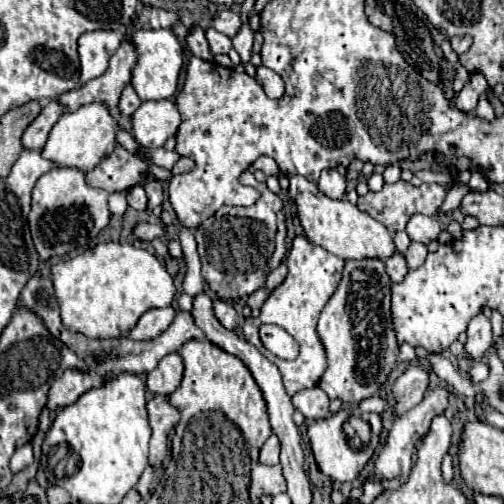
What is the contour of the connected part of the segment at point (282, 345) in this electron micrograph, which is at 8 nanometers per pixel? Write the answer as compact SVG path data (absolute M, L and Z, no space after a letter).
M261 326L261 342L265 344L265 348L285 360L293 360L299 354L297 342L279 326Z

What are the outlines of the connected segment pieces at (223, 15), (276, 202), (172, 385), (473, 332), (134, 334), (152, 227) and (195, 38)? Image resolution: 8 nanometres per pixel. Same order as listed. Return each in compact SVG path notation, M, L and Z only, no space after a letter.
M225 8L225 10L221 10L221 12L213 18L213 28L215 28L217 32L233 38L233 36L239 34L239 30L241 30L241 18L239 18L239 14L235 14L235 12L231 12L229 8Z
M245 170L239 178L241 184L257 184L261 198L249 208L223 206L199 224L197 252L203 266L203 278L209 288L223 300L239 300L265 286L265 280L273 268L277 268L287 254L287 220L283 214L283 200L273 194L265 182L257 182L255 176Z
M173 352L167 354L153 372L147 374L147 390L153 394L173 394L183 378L183 358L181 354Z
M479 312L467 328L467 342L465 342L465 352L467 358L481 358L493 344L493 334L491 334L491 320Z
M171 306L147 310L141 316L141 320L137 322L137 326L129 332L129 338L133 338L133 340L153 340L159 334L163 334L171 326L173 320L175 320L175 310Z
M145 222L145 224L137 224L135 230L133 230L133 234L139 240L149 242L153 238L165 238L165 228L161 224L149 224L149 222Z
M197 26L197 28L193 28L191 32L189 32L189 36L187 36L187 44L189 44L189 48L191 48L191 52L197 56L197 58L201 58L201 60L213 60L213 54L211 54L211 50L209 50L209 44L207 44L207 38L205 38L205 32Z

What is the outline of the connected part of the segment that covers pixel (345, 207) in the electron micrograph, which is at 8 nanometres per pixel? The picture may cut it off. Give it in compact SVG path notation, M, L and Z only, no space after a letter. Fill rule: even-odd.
M303 176L289 178L289 194L299 206L299 222L307 234L307 238L315 244L325 248L327 252L339 256L341 260L363 260L363 258L379 258L387 260L391 254L397 252L393 234L379 222L375 222L369 214L363 214L355 204L349 200L331 200L327 198L315 182L309 182Z

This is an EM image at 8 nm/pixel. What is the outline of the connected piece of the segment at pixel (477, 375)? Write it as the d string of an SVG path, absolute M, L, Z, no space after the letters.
M473 360L471 362L471 368L469 368L469 376L471 376L473 382L481 382L481 380L485 380L489 376L489 368L483 362Z

